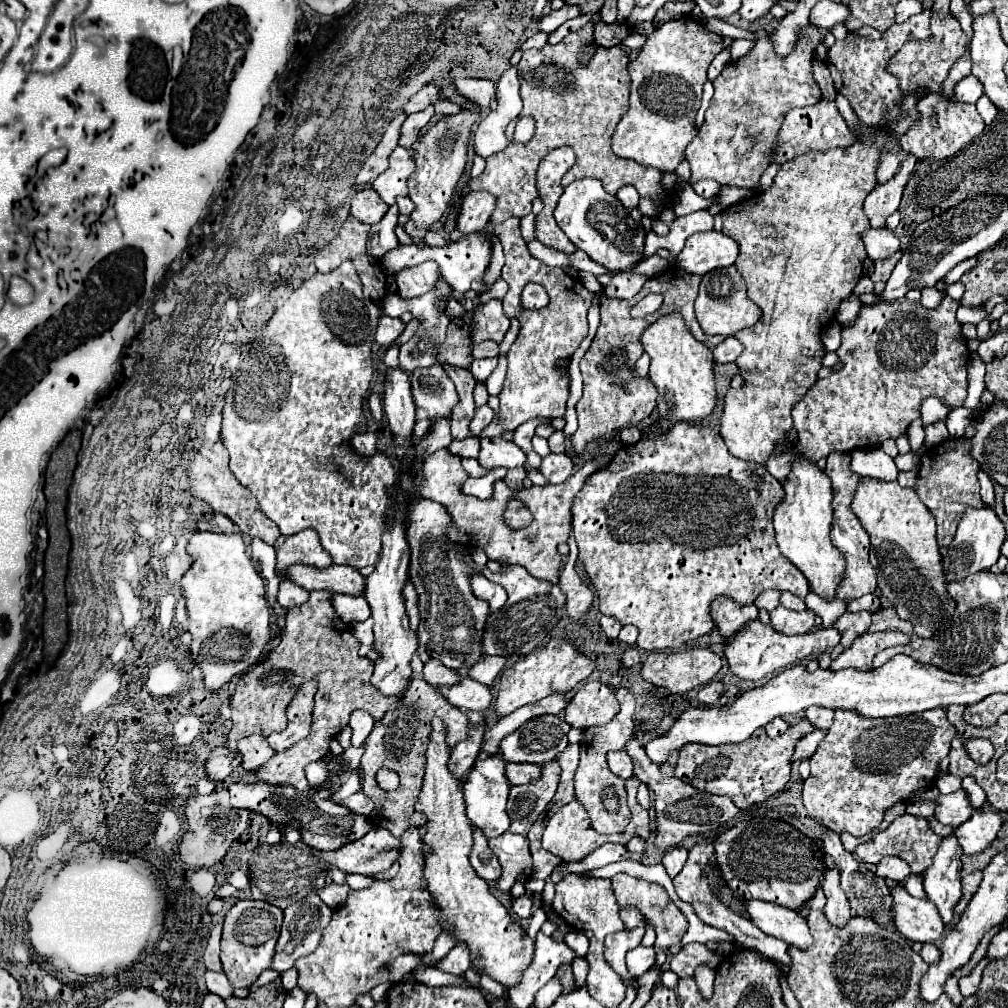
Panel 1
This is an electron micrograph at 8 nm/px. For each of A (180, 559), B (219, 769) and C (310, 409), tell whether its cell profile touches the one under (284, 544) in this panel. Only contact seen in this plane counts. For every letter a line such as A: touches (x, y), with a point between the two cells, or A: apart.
A: apart
B: apart
C: touches (318, 539)

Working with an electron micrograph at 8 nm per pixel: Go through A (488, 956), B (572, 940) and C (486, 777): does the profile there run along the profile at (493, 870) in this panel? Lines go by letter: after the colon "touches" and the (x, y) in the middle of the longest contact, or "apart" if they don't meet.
A: touches (471, 863)
B: apart
C: touches (482, 831)

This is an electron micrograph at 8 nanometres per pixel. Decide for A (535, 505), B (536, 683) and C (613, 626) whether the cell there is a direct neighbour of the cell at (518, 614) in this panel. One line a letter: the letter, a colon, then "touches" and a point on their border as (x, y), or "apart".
A: touches (531, 573)
B: touches (532, 650)
C: apart

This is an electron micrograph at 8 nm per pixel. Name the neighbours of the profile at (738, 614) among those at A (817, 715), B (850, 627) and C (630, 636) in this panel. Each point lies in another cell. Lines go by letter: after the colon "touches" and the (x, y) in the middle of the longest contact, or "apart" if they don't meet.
A: apart
B: apart
C: apart

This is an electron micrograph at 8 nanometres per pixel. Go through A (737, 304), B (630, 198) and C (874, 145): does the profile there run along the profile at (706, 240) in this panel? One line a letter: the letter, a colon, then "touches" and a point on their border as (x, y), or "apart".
A: touches (717, 268)
B: apart
C: touches (735, 242)

